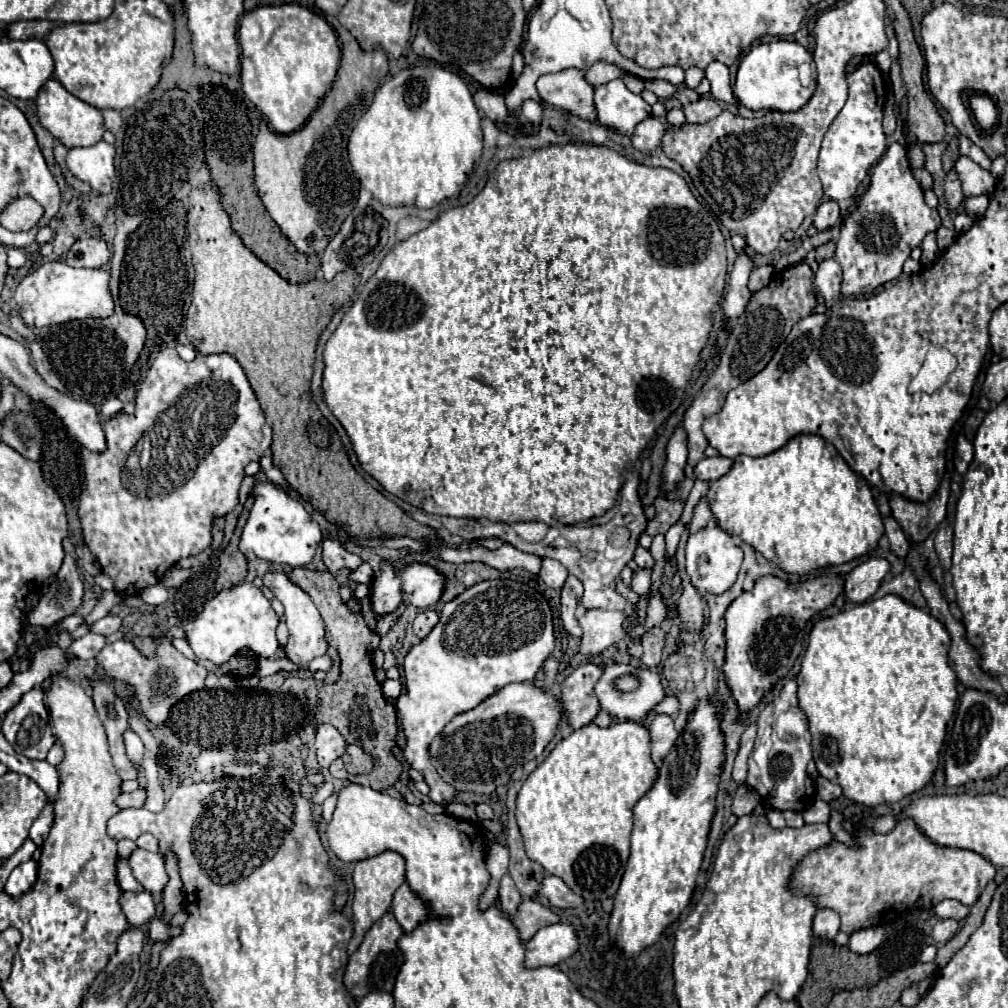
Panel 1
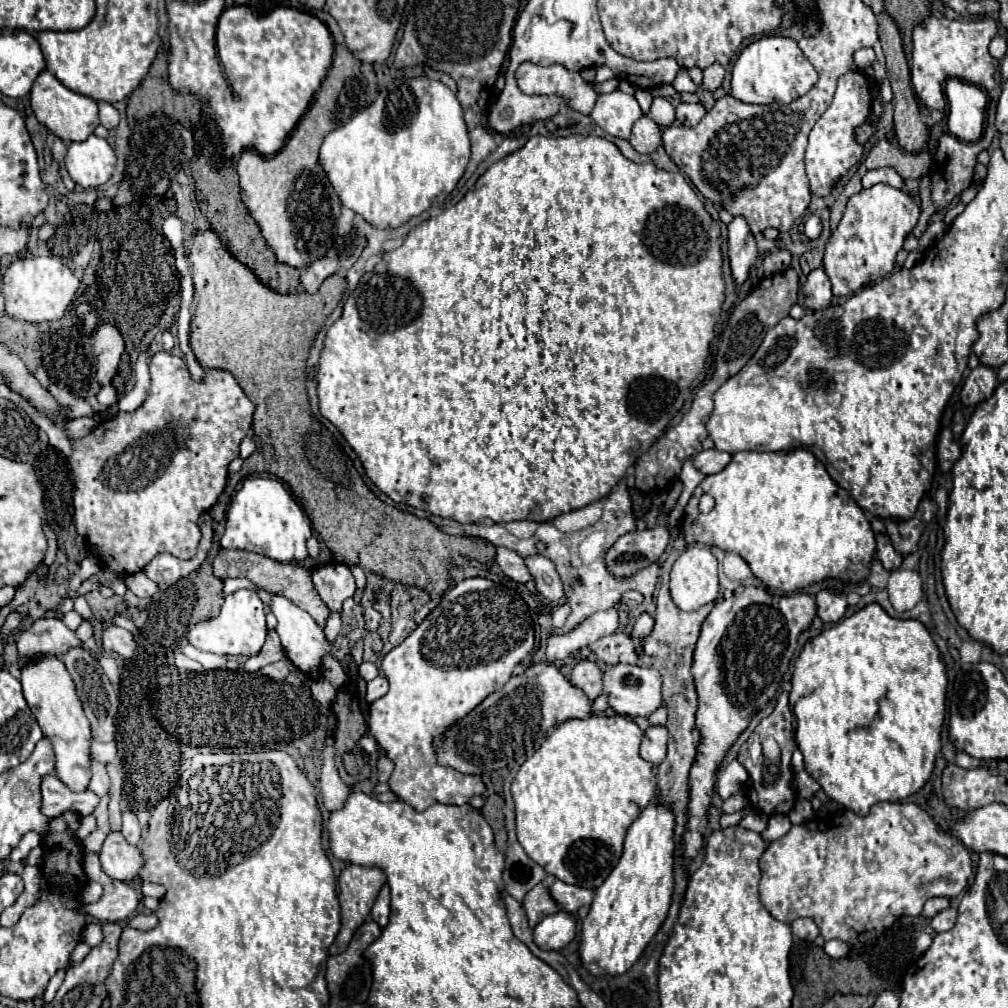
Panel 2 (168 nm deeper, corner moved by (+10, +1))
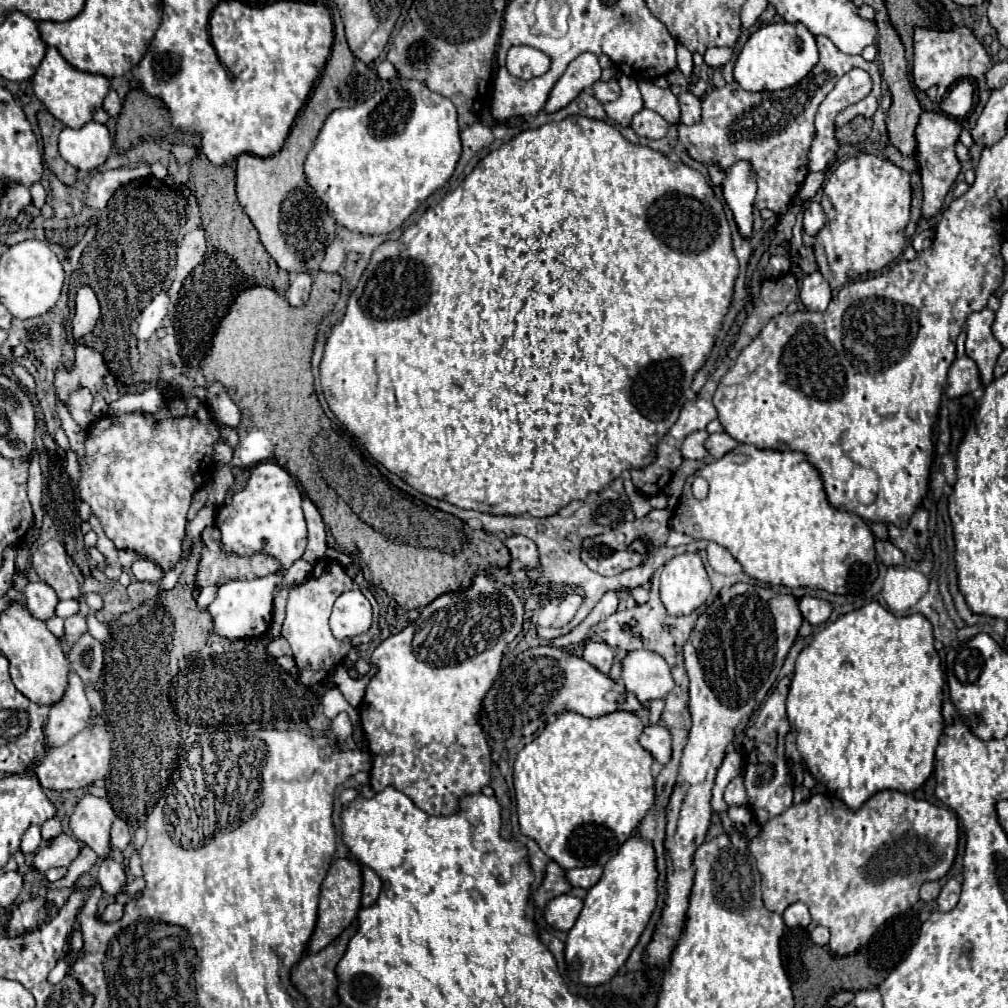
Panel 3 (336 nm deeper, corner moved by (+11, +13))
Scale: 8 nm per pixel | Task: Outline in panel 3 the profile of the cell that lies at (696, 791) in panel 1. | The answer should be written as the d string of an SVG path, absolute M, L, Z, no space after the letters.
M639 834L631 836L621 850L603 866L601 880L589 888L587 898L583 902L583 910L575 922L575 926L569 930L569 938L565 942L565 960L567 960L567 974L577 974L573 978L579 978L581 984L597 986L607 980L611 980L619 968L627 962L631 950L639 942L639 936L643 934L647 922L651 920L655 906L657 906L657 862L655 862L655 848L649 840L643 840Z

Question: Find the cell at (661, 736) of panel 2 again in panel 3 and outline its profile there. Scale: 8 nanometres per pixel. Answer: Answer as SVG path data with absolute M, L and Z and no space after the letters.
M663 724L645 726L639 744L661 764L667 764L671 758L671 734Z

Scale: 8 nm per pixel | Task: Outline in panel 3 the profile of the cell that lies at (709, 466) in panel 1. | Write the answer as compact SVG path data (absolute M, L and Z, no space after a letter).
M721 432L721 434L711 434L707 440L705 440L705 448L709 452L711 458L721 458L725 456L729 450L733 450L739 442L733 440L729 434Z

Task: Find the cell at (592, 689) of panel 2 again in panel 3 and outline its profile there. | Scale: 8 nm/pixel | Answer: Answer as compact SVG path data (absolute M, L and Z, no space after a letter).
M587 642L583 648L583 658L591 666L597 666L597 670L601 670L603 674L609 672L609 668L615 660L613 650L605 642Z

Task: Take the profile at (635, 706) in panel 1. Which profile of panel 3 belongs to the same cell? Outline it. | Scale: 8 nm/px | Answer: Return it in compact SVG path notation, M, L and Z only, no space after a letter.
M649 650L629 652L621 660L621 682L625 690L645 704L655 698L665 698L675 686L667 662Z

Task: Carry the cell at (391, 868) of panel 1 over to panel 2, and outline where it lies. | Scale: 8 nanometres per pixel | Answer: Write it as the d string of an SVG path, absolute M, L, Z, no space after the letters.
M350 864L340 872L340 878L338 878L340 932L328 950L332 956L346 950L356 928L364 924L364 920L368 918L372 904L378 896L378 890L382 888L384 882L386 882L386 876L380 868L366 868L366 866Z

